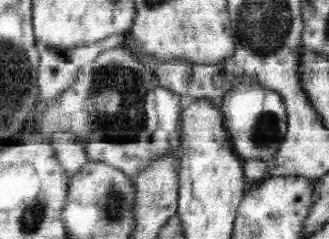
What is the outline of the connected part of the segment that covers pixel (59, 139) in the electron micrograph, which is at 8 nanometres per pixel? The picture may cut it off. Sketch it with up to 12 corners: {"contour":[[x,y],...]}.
{"contour":[[54,133],[50,141],[66,177],[88,162],[74,133]]}

